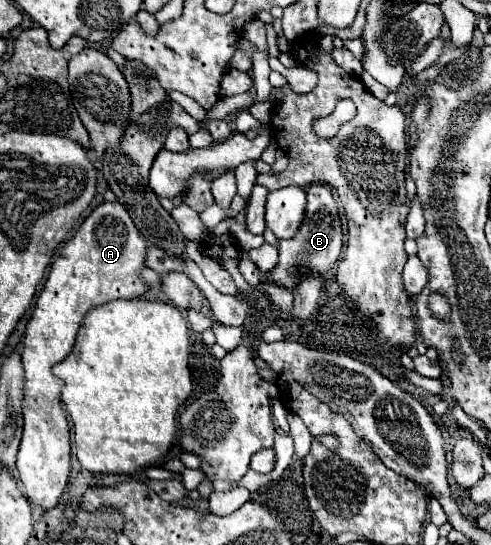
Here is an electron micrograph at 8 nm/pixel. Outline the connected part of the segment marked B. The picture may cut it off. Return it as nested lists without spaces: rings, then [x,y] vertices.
[[[310,185],[308,187],[308,207],[306,207],[306,217],[302,227],[298,229],[294,239],[288,241],[280,241],[280,263],[274,271],[262,275],[264,281],[274,281],[276,285],[282,285],[286,289],[294,289],[294,285],[298,285],[298,277],[300,271],[304,269],[312,269],[318,273],[326,273],[340,257],[340,249],[342,249],[342,229],[340,229],[340,215],[338,215],[338,207],[336,201],[330,193],[330,187],[326,185]]]

